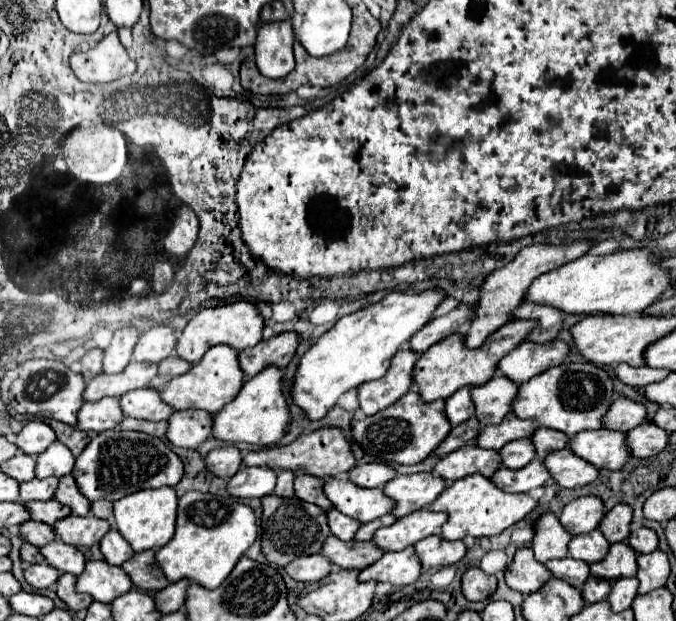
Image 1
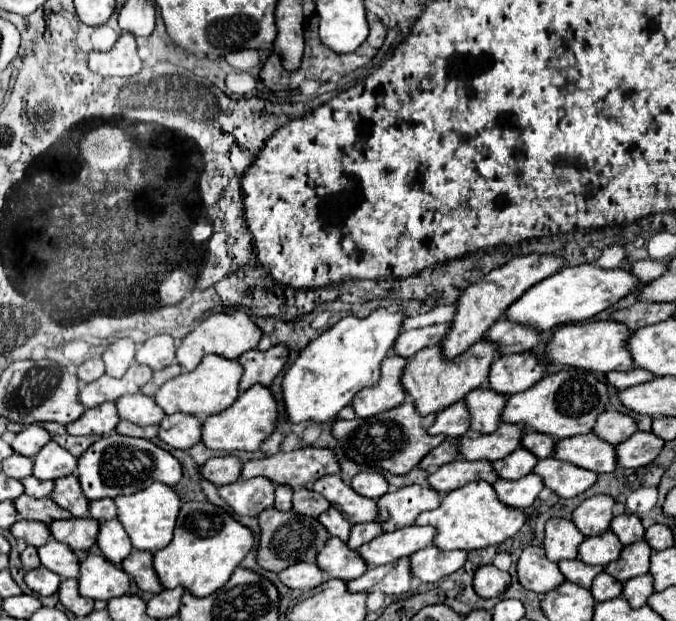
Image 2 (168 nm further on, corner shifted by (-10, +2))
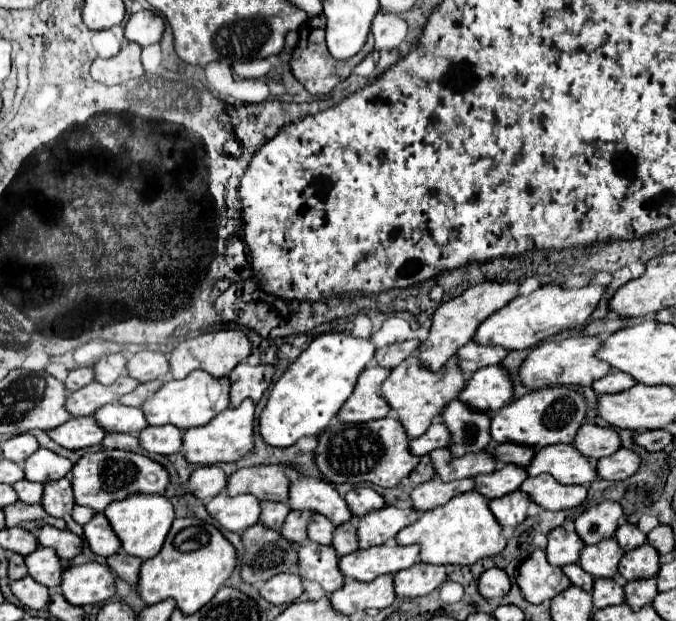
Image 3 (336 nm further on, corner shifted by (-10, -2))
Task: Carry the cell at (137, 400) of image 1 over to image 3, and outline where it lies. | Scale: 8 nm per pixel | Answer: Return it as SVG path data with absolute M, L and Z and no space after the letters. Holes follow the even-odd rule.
M119 403L97 409L93 413L93 419L107 433L139 433L147 427L147 421L139 407L125 407Z

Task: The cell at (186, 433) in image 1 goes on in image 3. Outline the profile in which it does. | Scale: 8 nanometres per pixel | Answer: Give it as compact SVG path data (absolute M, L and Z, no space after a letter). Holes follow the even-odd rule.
M161 425L161 427L145 427L139 433L139 443L145 451L149 453L159 453L159 455L173 455L181 451L183 443L183 433L175 429L173 425Z

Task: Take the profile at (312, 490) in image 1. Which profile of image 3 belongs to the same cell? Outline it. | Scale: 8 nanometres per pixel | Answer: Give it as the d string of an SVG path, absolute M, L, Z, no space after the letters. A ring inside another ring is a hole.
M291 511L287 515L283 527L281 527L281 535L293 545L301 543L307 537L307 521L311 519L311 515L313 513L295 513L295 511Z

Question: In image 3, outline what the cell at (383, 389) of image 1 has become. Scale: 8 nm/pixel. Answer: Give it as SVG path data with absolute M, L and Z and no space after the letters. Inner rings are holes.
M379 365L363 369L357 379L355 391L343 403L337 419L343 423L365 423L371 419L383 419L389 413L389 405L379 395L379 385L385 381L389 369Z

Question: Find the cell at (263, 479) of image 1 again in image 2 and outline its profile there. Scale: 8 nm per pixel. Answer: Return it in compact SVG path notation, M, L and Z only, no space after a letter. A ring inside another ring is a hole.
M267 477L239 479L231 485L223 485L219 495L231 505L239 515L259 515L263 509L271 507L275 501L275 485Z

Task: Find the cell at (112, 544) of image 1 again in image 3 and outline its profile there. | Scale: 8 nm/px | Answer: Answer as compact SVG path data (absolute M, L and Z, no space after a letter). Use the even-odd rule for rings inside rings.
M95 513L93 519L87 525L83 525L83 533L95 555L109 557L121 549L121 545L117 543L117 537L113 535L113 529L103 513Z

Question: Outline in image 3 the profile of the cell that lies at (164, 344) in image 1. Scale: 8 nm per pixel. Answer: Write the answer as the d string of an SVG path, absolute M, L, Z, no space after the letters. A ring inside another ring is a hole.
M139 351L127 361L127 375L139 383L159 379L169 373L169 361L159 351Z

